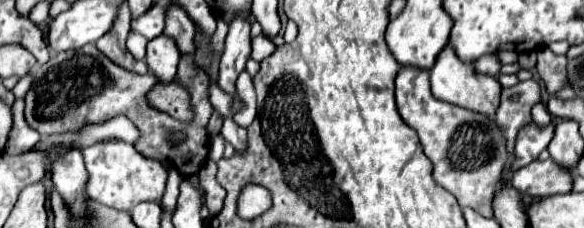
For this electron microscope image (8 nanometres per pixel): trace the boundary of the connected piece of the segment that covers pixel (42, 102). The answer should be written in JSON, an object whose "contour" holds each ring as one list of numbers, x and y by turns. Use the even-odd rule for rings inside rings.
{"contour":[[85,44,79,50,65,50,63,54,51,56,51,60,43,66,39,66,33,74,33,86,25,96,25,120,31,128,39,130,41,134,59,134,65,130,79,130,79,126,91,124,91,122,105,122,117,114,125,114,139,130,141,140,137,142,139,152,145,158,153,160,169,160,181,174,191,176,197,174,205,162,207,162,207,142,209,136,205,132,207,120,213,112,213,106,209,101,210,78,201,68,195,66,193,56,183,56,179,62,179,70,174,82,183,84,191,96,191,108,195,114,195,120,179,126,181,122,147,106,145,92,155,84,155,76,145,74,133,74,123,70,121,66,113,64,105,54,101,54,95,44],[171,132,183,132,185,138,179,144,169,142]]}

